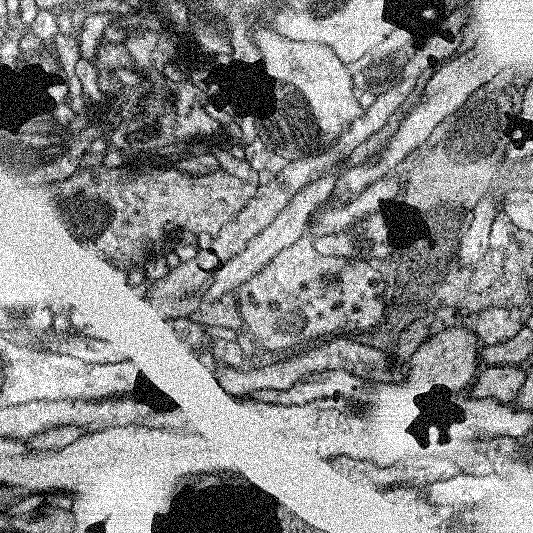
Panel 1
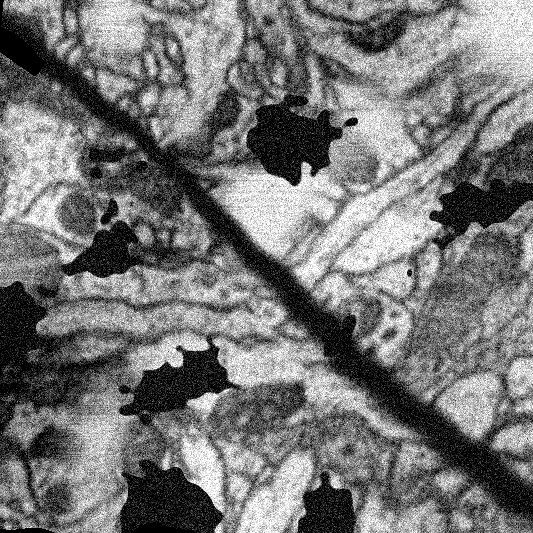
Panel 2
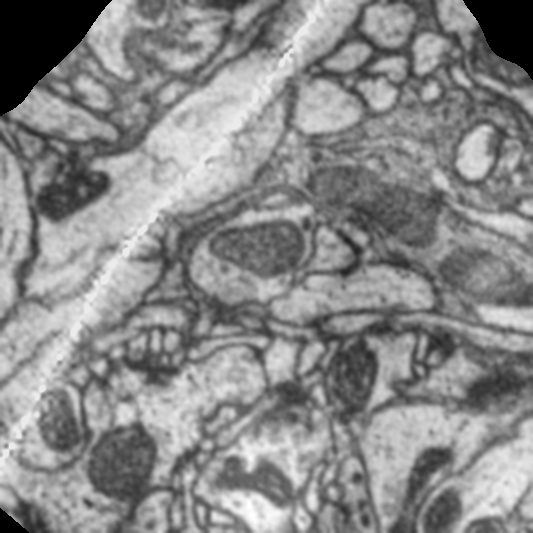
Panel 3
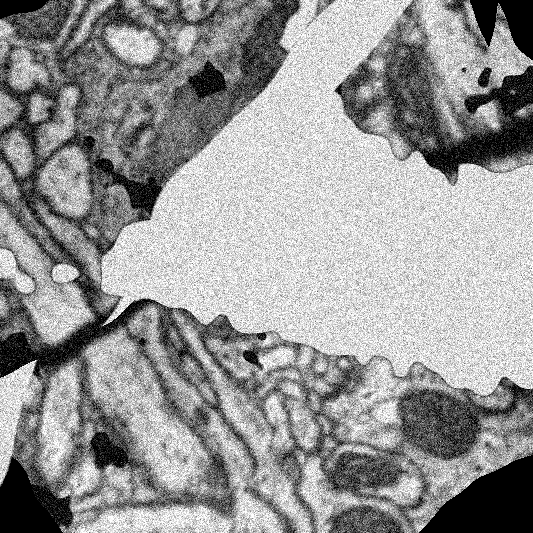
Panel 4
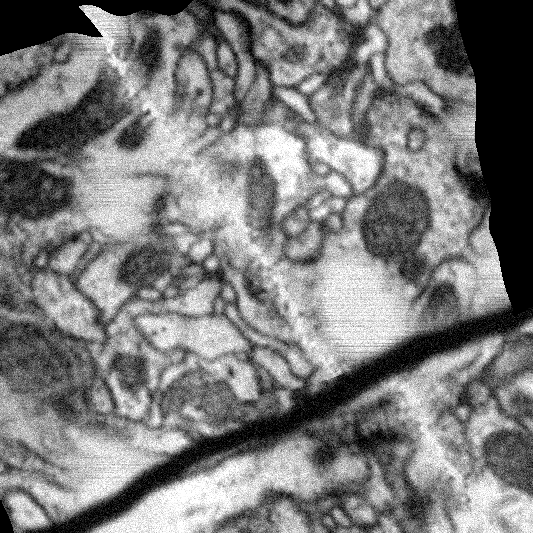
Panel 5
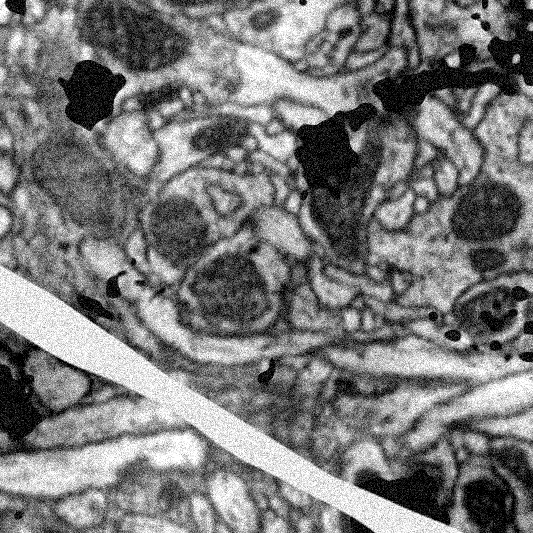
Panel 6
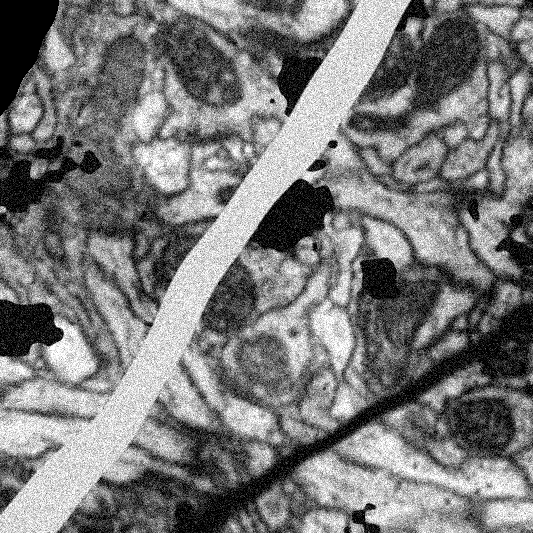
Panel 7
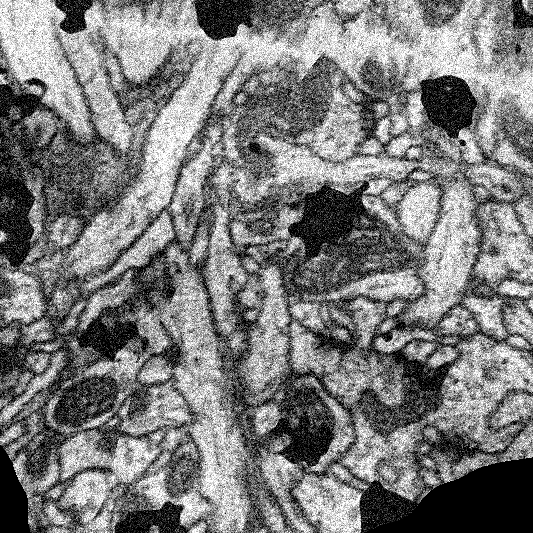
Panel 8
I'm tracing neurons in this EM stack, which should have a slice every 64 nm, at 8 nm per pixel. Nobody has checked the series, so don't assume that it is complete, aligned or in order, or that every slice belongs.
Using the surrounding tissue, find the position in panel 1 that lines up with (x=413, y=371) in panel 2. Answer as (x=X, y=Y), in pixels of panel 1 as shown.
(x=395, y=324)

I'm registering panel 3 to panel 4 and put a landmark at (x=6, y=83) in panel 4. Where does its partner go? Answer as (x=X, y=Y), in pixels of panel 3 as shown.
(x=424, y=29)

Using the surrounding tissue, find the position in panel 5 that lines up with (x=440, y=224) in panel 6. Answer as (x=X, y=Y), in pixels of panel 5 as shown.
(x=359, y=242)

